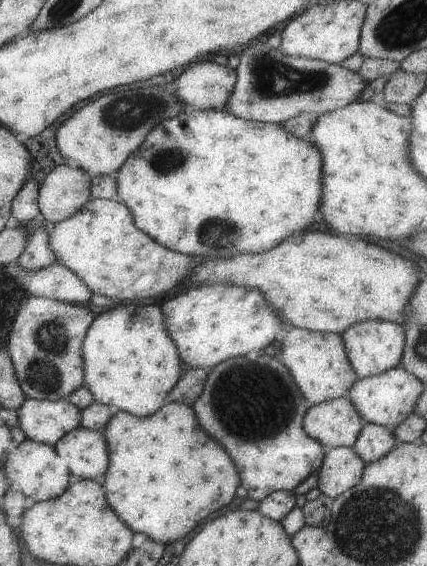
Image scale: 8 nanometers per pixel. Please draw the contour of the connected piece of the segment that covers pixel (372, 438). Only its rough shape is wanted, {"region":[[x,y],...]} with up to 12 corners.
{"region":[[364,422],[354,443],[366,464],[398,445],[392,429]]}

